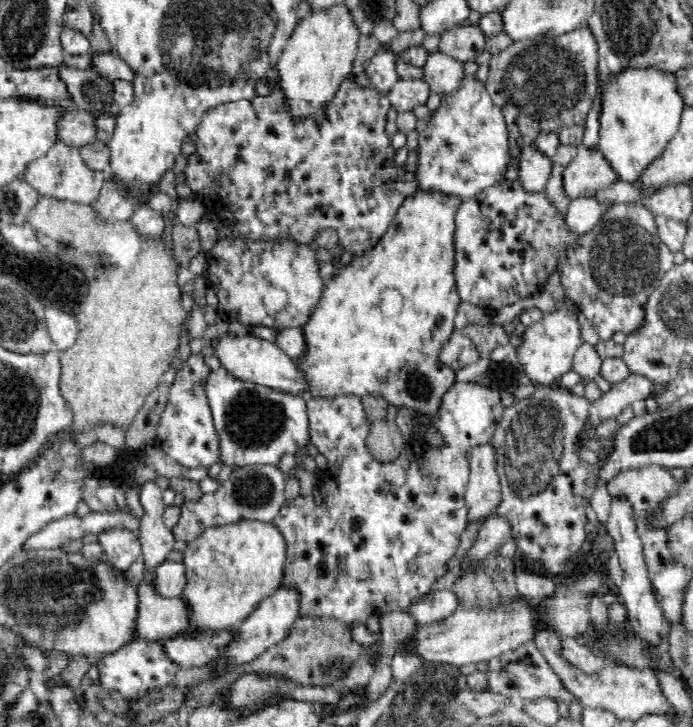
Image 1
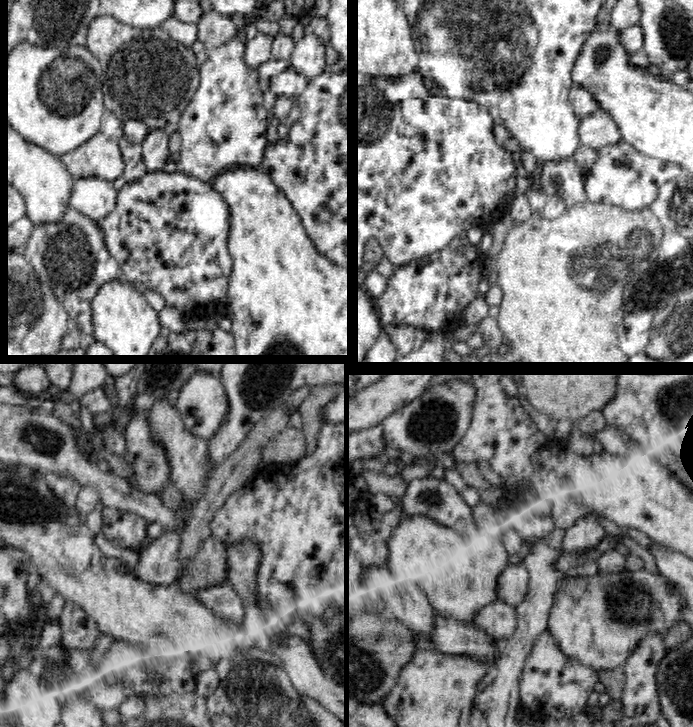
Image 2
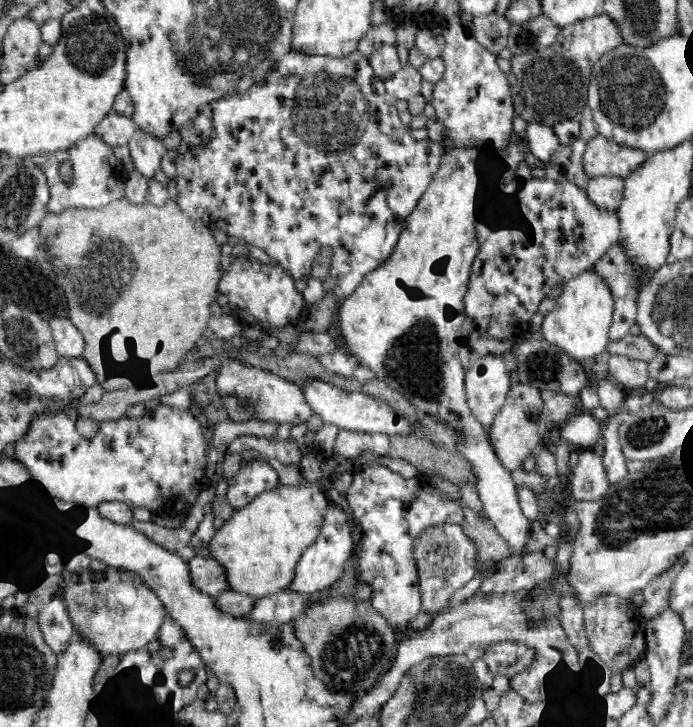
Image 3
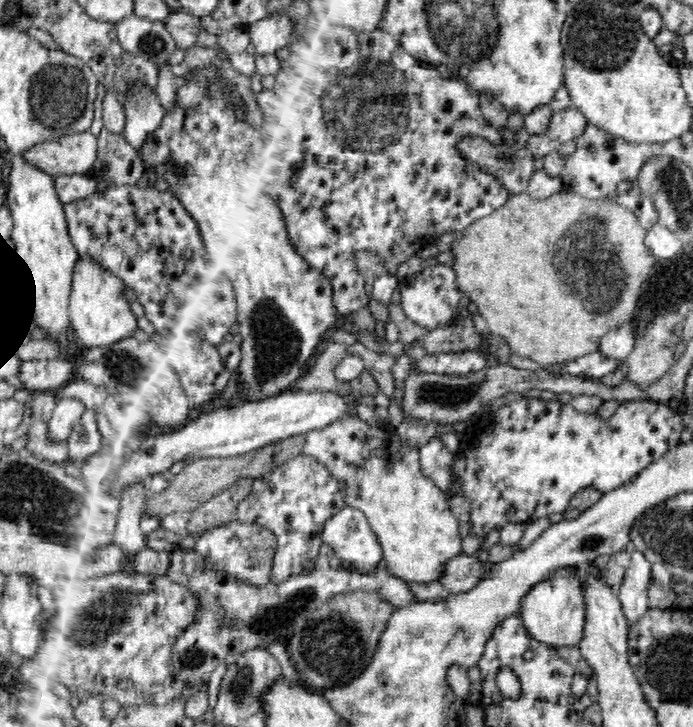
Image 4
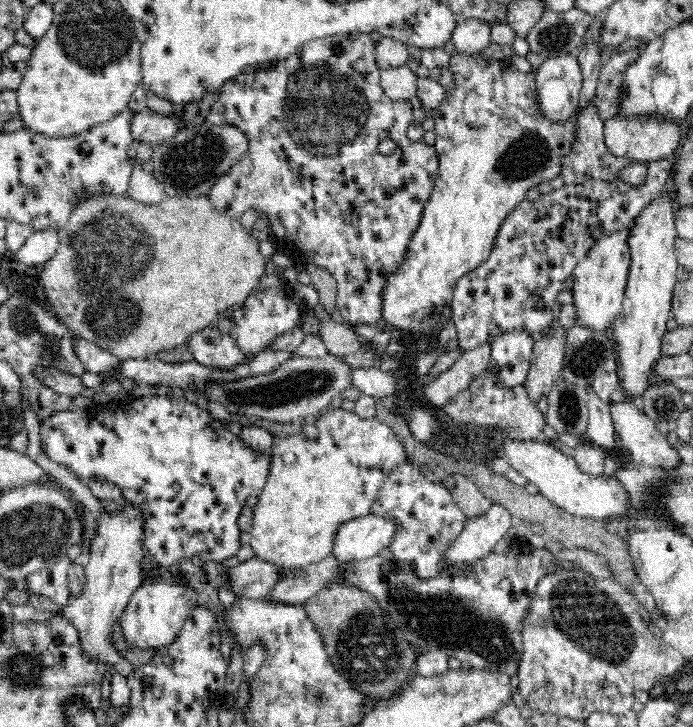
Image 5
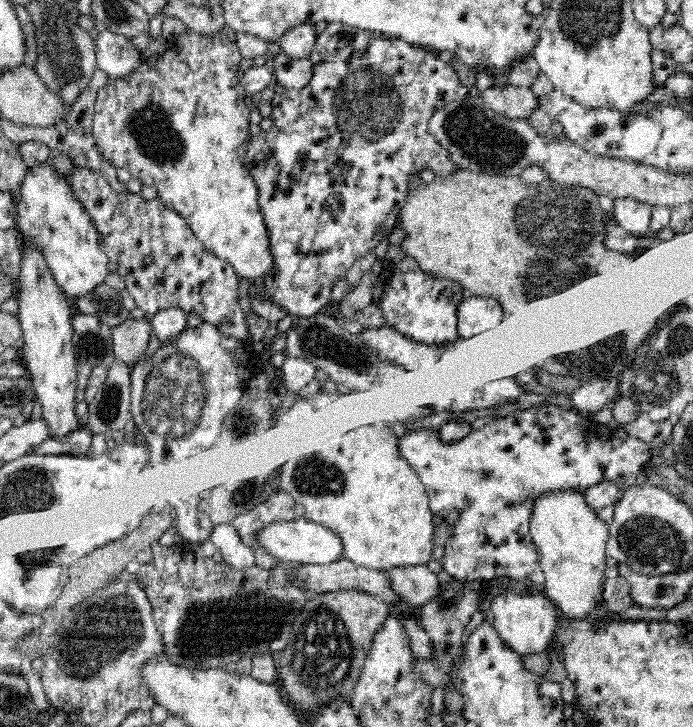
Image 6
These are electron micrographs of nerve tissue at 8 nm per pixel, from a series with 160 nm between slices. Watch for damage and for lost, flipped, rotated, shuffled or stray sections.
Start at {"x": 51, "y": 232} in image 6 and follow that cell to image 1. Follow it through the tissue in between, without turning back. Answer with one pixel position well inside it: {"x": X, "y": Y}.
{"x": 546, "y": 351}

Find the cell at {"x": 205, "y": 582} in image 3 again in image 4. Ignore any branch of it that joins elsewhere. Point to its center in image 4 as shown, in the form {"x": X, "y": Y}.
{"x": 465, "y": 573}

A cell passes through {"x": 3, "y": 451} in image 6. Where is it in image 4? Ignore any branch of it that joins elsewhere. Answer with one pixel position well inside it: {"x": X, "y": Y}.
{"x": 68, "y": 411}

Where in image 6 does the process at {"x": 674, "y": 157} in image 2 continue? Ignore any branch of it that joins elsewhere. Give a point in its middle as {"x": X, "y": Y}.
{"x": 593, "y": 49}

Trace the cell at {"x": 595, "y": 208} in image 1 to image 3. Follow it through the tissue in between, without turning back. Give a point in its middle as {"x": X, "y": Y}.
{"x": 605, "y": 194}

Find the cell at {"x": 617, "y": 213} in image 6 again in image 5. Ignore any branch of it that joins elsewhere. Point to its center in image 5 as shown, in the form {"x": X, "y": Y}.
{"x": 41, "y": 244}

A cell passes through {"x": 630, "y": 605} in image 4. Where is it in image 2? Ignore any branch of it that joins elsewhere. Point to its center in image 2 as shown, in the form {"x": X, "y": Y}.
{"x": 642, "y": 669}

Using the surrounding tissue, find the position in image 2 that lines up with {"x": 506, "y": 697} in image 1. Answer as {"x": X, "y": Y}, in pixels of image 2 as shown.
{"x": 189, "y": 694}

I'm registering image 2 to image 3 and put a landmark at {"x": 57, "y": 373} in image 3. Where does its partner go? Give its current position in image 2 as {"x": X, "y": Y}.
{"x": 631, "y": 386}

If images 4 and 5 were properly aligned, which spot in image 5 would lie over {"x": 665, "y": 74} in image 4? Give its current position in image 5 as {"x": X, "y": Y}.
{"x": 29, "y": 78}

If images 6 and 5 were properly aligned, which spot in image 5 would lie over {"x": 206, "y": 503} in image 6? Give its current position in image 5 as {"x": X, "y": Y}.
{"x": 492, "y": 489}

